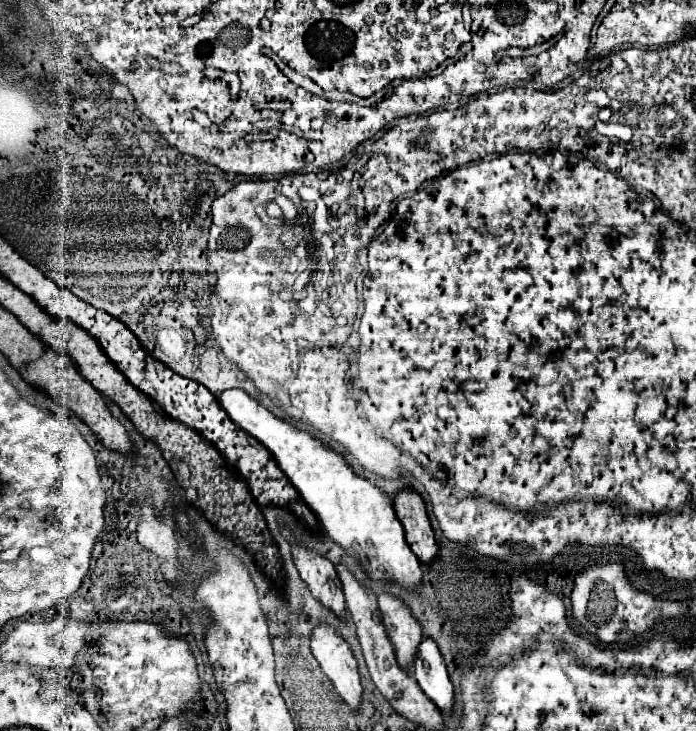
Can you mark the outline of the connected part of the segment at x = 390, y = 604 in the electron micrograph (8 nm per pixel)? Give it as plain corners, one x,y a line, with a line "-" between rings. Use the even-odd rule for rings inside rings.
382,593
378,597
378,607
400,669
412,673
412,665
416,661
416,649
420,647
422,639
422,627
412,617
410,609
392,595

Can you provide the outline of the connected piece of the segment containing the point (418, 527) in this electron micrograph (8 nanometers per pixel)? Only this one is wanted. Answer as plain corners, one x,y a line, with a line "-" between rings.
402,491
394,499
394,511
406,531
406,541
422,563
430,563
438,557
438,545
430,527
424,503
414,491

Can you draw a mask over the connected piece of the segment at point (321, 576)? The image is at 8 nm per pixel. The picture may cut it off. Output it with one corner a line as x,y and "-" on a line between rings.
292,547
292,555
296,559
300,577
310,587
312,595
332,609
340,621
346,621
346,603
334,565
328,559
300,547

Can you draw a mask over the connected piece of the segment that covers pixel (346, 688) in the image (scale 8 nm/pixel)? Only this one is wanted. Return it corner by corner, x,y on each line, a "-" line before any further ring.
320,625
312,633
310,649
316,661
320,663
320,669
334,685
338,697
352,711
358,711
362,703
362,685
360,685
356,659
348,643
340,635
336,635
332,627

